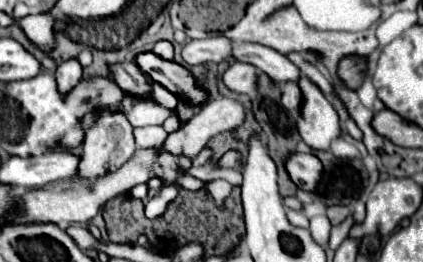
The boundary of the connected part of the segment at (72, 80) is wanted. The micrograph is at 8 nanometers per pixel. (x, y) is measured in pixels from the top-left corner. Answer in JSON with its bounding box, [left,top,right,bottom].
[57,59,83,93]

